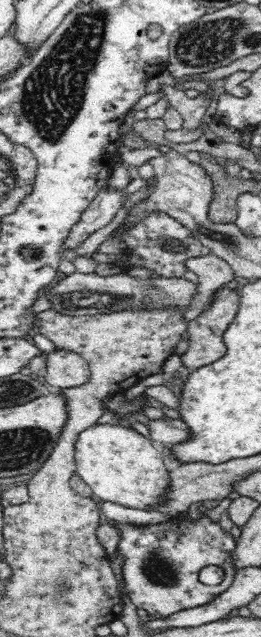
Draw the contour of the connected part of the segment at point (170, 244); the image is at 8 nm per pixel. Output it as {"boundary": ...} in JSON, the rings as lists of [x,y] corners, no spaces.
{"boundary":[[[152,211],[144,221],[138,222],[135,226],[123,225],[118,235],[127,243],[127,254],[135,253],[143,259],[144,265],[140,267],[146,267],[165,278],[183,278],[187,271],[186,261],[207,253],[204,245],[187,227],[163,211]]]}

